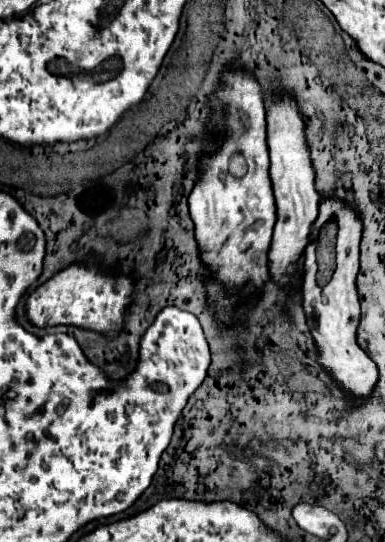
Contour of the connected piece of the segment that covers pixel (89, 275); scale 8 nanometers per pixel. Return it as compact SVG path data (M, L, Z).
M72 264L42 284L36 292L30 294L26 302L28 318L36 326L48 324L74 324L84 328L94 328L96 332L118 332L122 328L122 314L126 304L130 304L130 280L98 276L92 268L84 264Z

